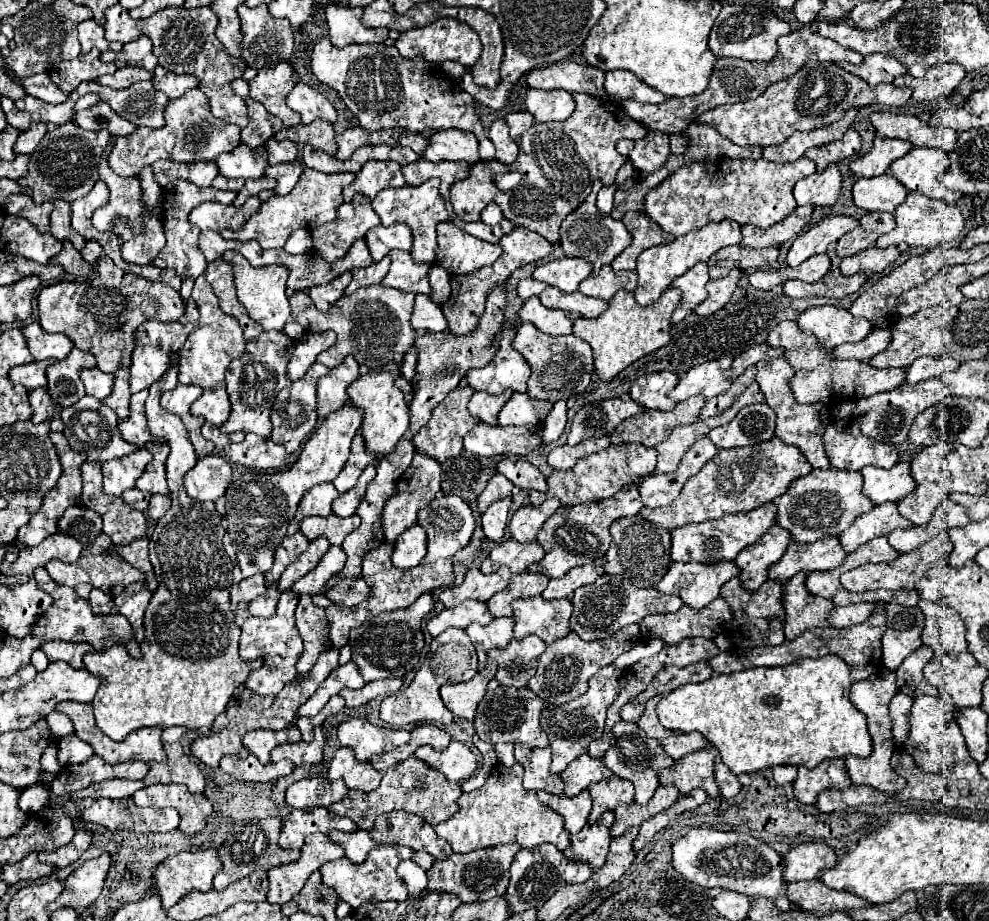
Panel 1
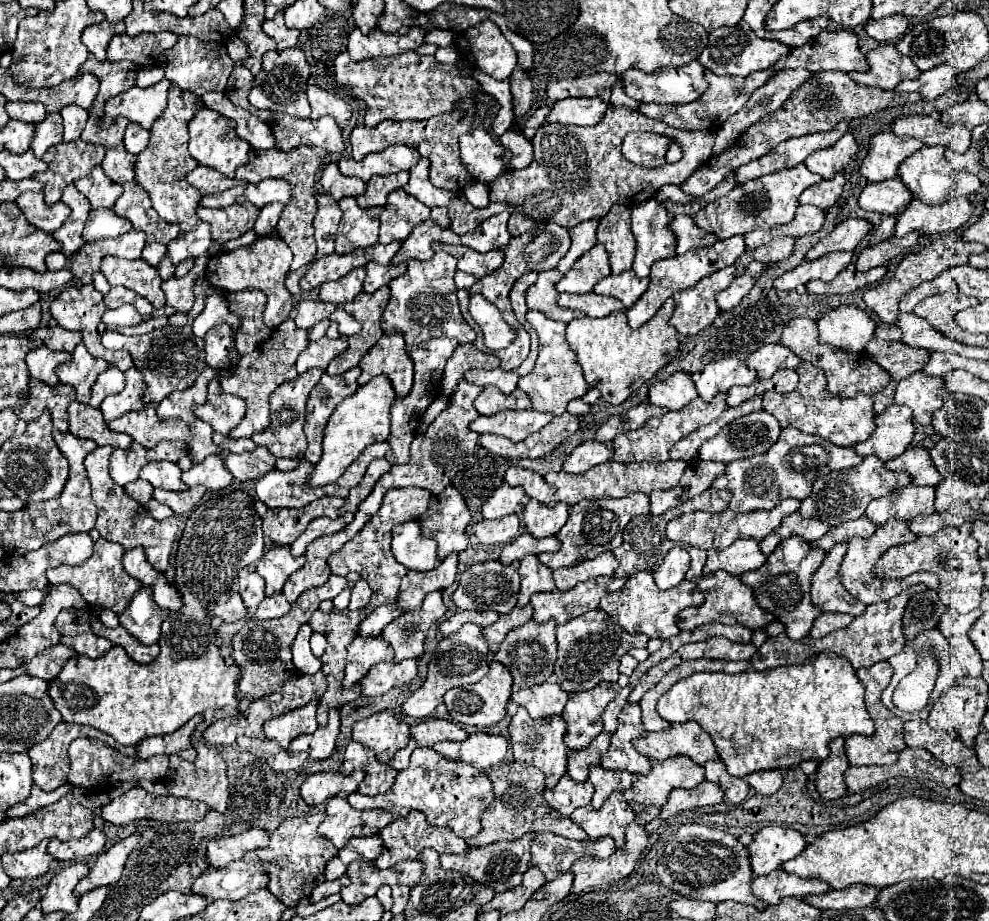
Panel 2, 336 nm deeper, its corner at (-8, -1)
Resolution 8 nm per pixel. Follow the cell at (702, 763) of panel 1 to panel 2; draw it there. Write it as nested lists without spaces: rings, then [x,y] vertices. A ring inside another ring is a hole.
[[[694,721],[672,725],[670,731],[662,731],[662,735],[646,733],[644,739],[634,741],[634,747],[638,753],[658,763],[666,761],[668,757],[686,755],[694,763],[704,765],[706,761],[718,757],[712,737]]]

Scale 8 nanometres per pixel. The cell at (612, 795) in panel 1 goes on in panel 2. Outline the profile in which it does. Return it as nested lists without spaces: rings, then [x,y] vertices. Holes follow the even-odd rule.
[[[602,765],[590,767],[590,783],[594,785],[596,793],[592,797],[592,807],[600,809],[602,803],[610,797],[614,791],[626,791],[632,785],[634,775],[632,773],[618,773],[618,771],[608,771]]]

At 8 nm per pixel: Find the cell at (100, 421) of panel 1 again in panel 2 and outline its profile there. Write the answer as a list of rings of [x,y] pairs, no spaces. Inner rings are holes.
[[[74,401],[68,407],[68,425],[70,433],[82,439],[92,439],[98,445],[110,445],[118,449],[128,449],[132,437],[126,433],[114,433],[108,423],[102,419],[100,409]]]

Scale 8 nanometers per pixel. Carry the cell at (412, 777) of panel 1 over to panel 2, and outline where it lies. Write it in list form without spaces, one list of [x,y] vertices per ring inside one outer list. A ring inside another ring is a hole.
[[[420,747],[412,753],[410,767],[400,771],[388,793],[366,797],[362,793],[348,795],[348,803],[358,811],[386,809],[394,817],[406,817],[410,811],[422,811],[432,825],[444,825],[456,831],[458,837],[468,839],[480,833],[482,815],[494,803],[492,783],[484,771],[466,767],[452,759],[442,759],[432,747]]]

